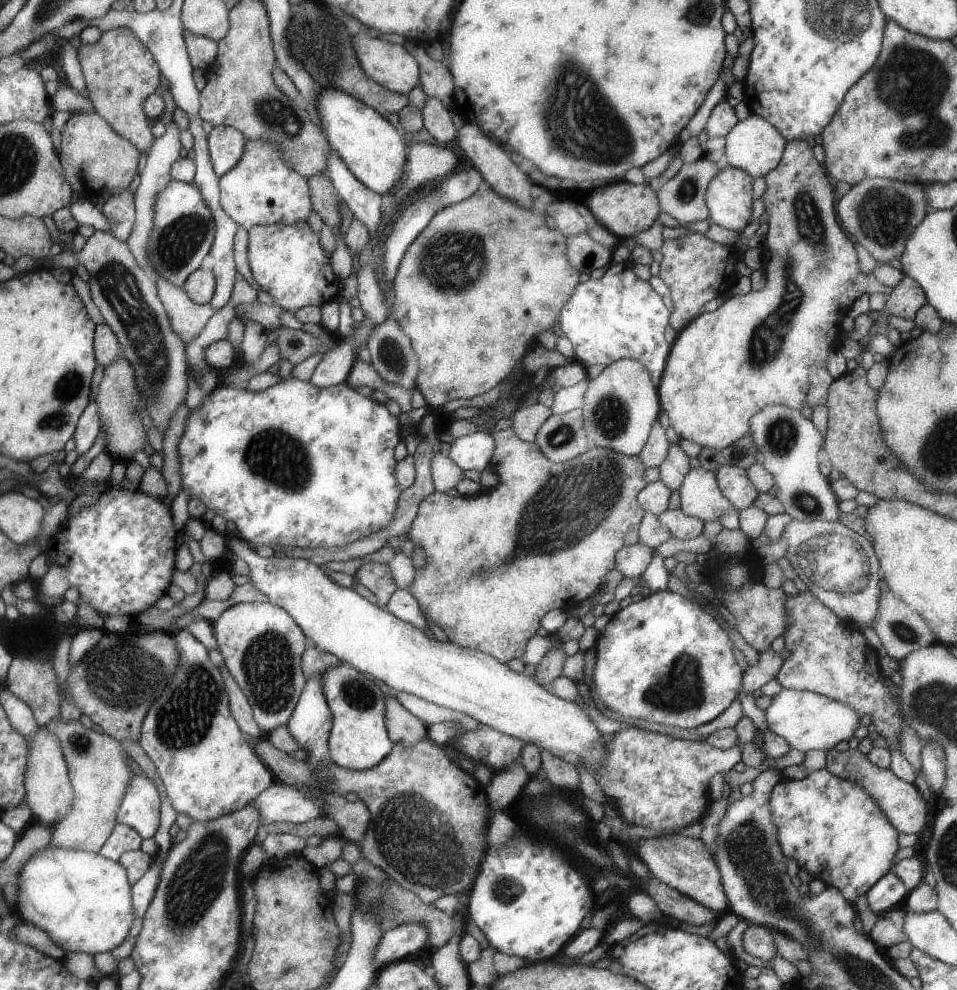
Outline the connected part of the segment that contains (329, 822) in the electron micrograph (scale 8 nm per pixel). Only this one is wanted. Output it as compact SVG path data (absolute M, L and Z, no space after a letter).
M320 817L298 824L292 822L272 822L272 824L264 824L262 825L262 832L258 832L258 840L255 840L255 844L261 844L268 834L277 833L287 833L303 839L314 835L320 836L320 838L341 836L339 826L334 820L328 817Z

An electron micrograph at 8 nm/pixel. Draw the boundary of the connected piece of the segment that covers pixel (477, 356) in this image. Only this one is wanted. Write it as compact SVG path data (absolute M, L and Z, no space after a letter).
M486 182L472 196L440 209L433 219L425 226L425 229L408 246L402 260L400 261L393 287L395 290L395 301L390 305L390 315L396 317L401 324L402 330L410 337L413 349L417 354L419 373L416 381L418 389L427 404L434 408L444 407L444 404L456 398L474 398L483 392L494 388L503 381L520 362L522 358L532 349L532 343L536 341L536 334L545 330L552 330L559 322L562 306L567 303L570 295L576 290L580 283L581 272L570 264L566 256L568 238L558 230L550 230L536 210L521 207L519 204L500 196Z

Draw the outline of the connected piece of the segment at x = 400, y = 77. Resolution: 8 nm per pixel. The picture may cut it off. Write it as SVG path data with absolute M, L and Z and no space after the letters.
M359 32L353 35L353 47L369 77L392 92L408 95L421 80L419 62L397 43Z

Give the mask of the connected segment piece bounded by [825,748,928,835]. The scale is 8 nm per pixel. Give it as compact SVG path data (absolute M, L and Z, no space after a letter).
M847 748L845 751L834 749L827 751L825 769L834 773L838 778L854 781L861 785L877 801L882 812L889 817L889 821L895 829L898 829L898 832L918 835L924 828L924 824L928 820L928 804L924 802L924 796L920 796L919 788L896 776L890 768L880 768L858 749Z

